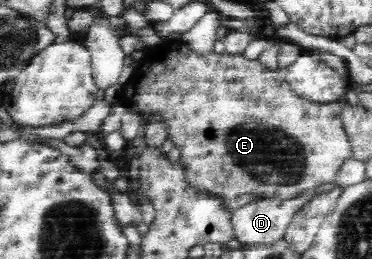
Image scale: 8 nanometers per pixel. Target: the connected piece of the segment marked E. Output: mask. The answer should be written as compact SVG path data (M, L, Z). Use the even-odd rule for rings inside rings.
M167 39L160 46L149 47L129 81L121 86L116 102L120 102L125 112L131 112L140 126L152 126L152 120L161 120L162 125L157 128L165 133L165 140L172 142L176 150L180 150L179 165L184 173L184 182L189 190L196 195L210 195L220 199L223 209L232 214L246 204L266 198L290 199L296 198L304 190L326 183L334 183L338 167L346 158L351 157L350 143L348 142L341 119L342 104L340 102L318 104L311 100L299 97L292 90L292 85L286 80L287 69L275 71L264 68L257 60L246 60L242 54L218 54L210 51L205 54L191 50L182 40Z

